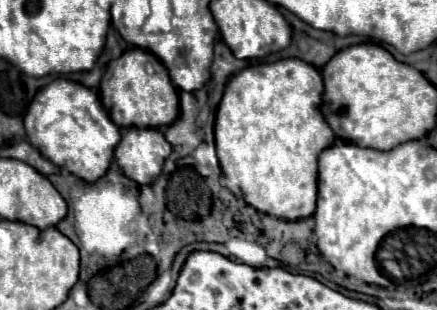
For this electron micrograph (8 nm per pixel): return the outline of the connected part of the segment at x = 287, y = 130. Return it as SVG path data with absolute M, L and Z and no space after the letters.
M286 58L286 60L278 60L272 64L254 64L244 68L242 72L238 72L236 76L232 76L232 80L226 84L222 102L218 106L218 114L216 114L216 126L214 126L214 138L216 138L216 152L218 152L218 160L220 160L220 168L224 172L224 186L238 198L242 198L244 202L248 202L250 206L254 206L256 210L274 216L274 218L284 218L284 220L300 220L300 218L310 218L316 210L316 176L318 176L318 154L320 150L328 148L334 142L334 132L328 126L328 122L322 116L322 94L324 94L324 82L322 76L314 66L306 64L304 60L298 58Z

